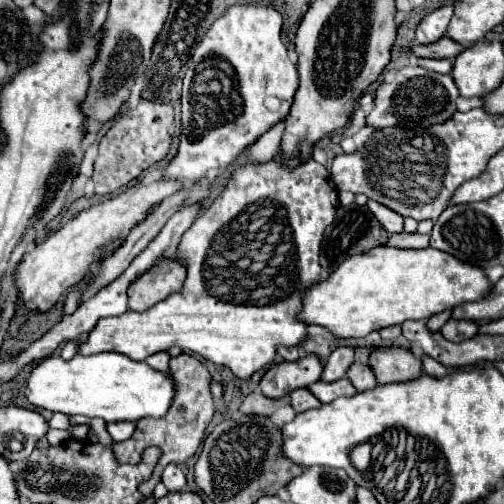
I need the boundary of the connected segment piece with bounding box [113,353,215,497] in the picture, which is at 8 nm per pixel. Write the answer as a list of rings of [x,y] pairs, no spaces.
[[[183,353],[179,357],[173,357],[171,359],[171,365],[169,365],[169,375],[173,377],[175,385],[177,385],[177,395],[171,403],[171,409],[169,413],[163,417],[163,419],[143,419],[143,421],[137,421],[137,427],[135,427],[135,433],[131,439],[127,441],[119,441],[119,443],[113,443],[113,453],[115,453],[115,459],[117,463],[137,463],[141,459],[141,453],[145,447],[159,447],[163,451],[153,475],[139,485],[139,491],[145,495],[145,497],[151,497],[155,485],[161,481],[161,471],[165,469],[165,465],[169,463],[185,463],[189,457],[195,455],[197,447],[201,445],[203,441],[203,435],[205,435],[205,429],[215,413],[215,407],[213,407],[213,399],[211,399],[211,373],[209,369],[193,355],[189,353]]]

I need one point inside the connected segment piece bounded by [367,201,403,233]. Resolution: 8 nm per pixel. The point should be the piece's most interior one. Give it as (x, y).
(390, 220)

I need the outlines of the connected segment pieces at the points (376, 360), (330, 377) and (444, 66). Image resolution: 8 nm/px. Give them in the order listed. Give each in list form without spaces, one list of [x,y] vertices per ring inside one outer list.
[[[401,347],[373,351],[369,365],[379,383],[407,383],[423,375],[423,363],[411,351]]]
[[[337,347],[325,363],[325,371],[321,375],[321,381],[333,383],[337,379],[343,379],[347,375],[347,369],[351,367],[353,355],[355,355],[353,347]]]
[[[417,59],[417,65],[431,71],[439,71],[439,73],[451,73],[453,61],[451,59]]]

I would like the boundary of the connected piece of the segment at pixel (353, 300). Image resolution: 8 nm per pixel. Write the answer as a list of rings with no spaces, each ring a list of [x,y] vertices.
[[[375,247],[367,253],[359,253],[355,257],[345,259],[327,281],[319,281],[313,285],[303,297],[303,311],[299,315],[301,321],[309,325],[323,325],[337,337],[365,337],[371,331],[379,331],[383,327],[401,325],[403,321],[419,321],[429,319],[445,309],[453,309],[463,303],[479,301],[491,293],[493,283],[489,281],[483,269],[475,269],[475,265],[467,265],[457,257],[451,257],[439,249],[393,249],[393,247]]]

